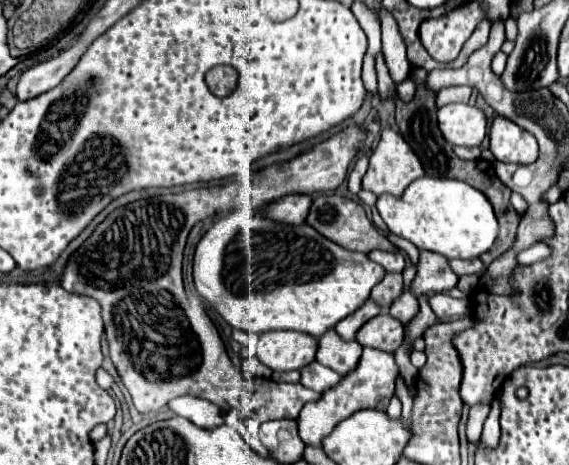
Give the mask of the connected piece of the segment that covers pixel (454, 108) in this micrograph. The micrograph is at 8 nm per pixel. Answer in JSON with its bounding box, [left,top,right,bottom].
[437,103,487,145]

